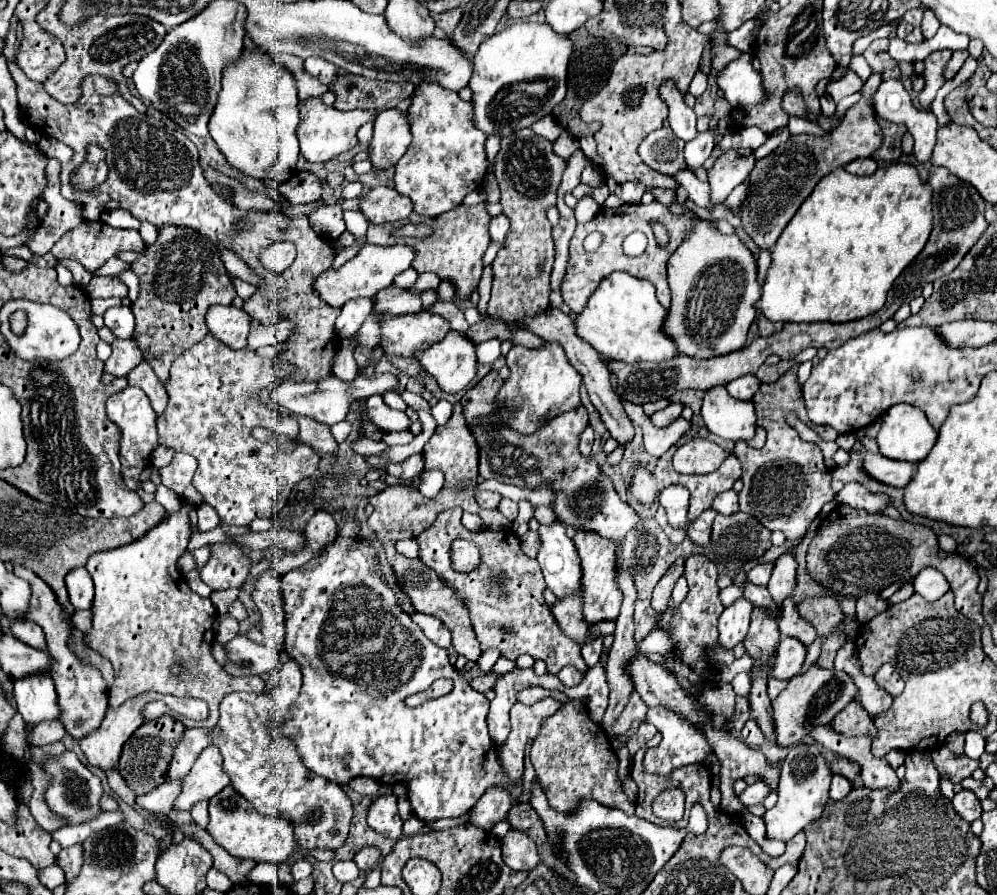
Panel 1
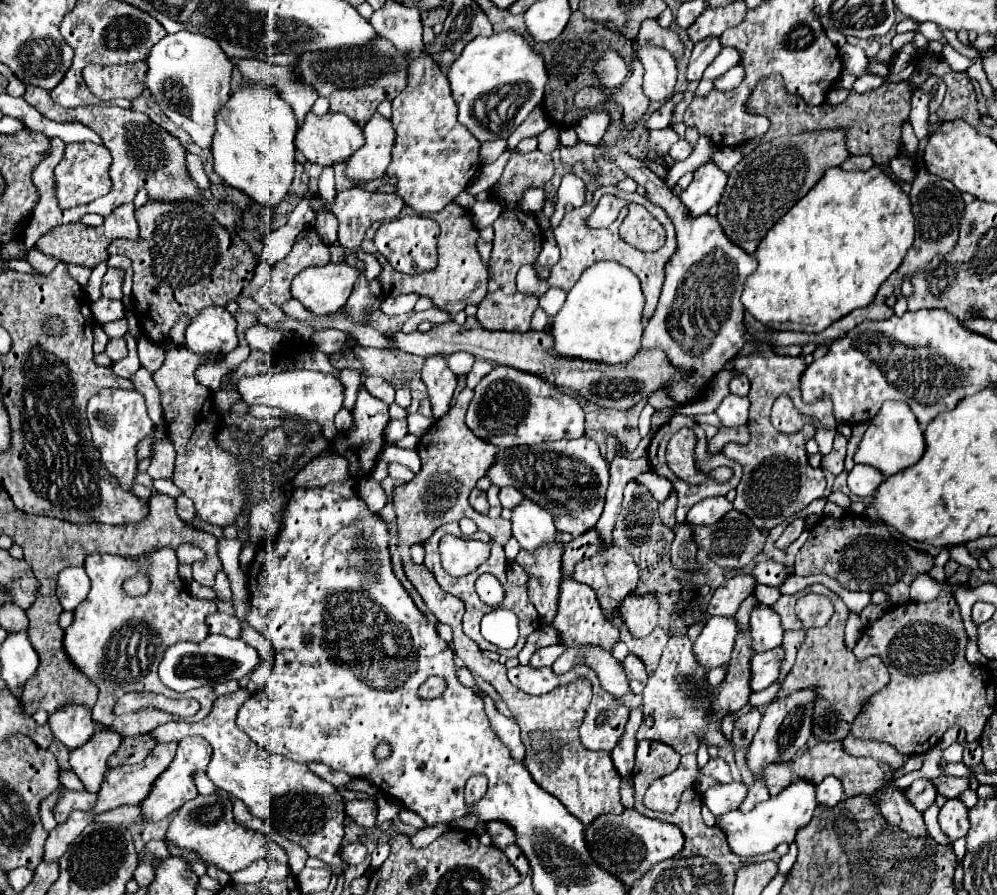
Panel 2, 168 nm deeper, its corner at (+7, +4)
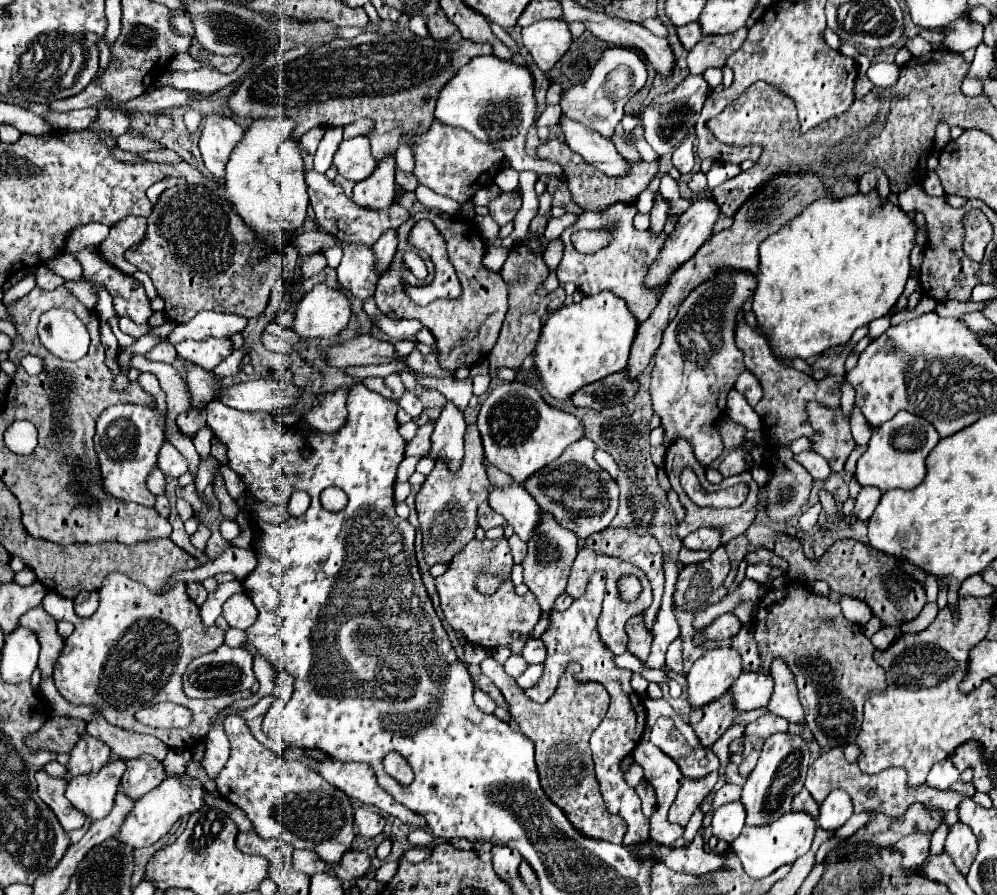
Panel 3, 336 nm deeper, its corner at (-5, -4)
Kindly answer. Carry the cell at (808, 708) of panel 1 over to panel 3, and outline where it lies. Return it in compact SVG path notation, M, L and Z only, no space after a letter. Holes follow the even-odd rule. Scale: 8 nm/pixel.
M789 732L771 736L761 750L755 770L749 774L749 778L743 786L741 802L747 812L745 824L749 824L749 826L771 824L777 818L781 818L783 814L791 812L791 802L803 788L803 782L807 776L807 766L809 766L809 750L807 750L807 742L803 738L793 736Z

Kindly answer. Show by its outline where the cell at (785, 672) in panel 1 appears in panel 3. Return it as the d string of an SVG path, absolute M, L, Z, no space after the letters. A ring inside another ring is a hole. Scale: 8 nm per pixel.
M743 672L729 688L733 696L733 704L739 712L757 710L767 704L773 692L771 676L763 676L761 672Z

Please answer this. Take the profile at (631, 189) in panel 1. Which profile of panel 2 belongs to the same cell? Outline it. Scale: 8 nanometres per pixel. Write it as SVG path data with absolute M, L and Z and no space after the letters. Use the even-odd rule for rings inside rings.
M567 174L562 179L557 192L558 200L555 207L555 212L550 220L550 229L554 230L561 222L565 213L565 204L573 204L575 207L584 205L587 188L585 182L575 176L575 174Z

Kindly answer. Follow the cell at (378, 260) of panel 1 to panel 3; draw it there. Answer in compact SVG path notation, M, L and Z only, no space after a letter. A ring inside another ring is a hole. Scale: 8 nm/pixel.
M315 286L295 308L291 330L305 340L321 340L339 334L351 316L349 300L327 286Z

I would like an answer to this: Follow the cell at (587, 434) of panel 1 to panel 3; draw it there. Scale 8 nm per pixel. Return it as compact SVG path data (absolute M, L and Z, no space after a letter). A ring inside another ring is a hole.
M519 382L495 384L481 406L477 422L489 462L519 484L525 484L535 472L557 460L567 446L583 438L581 420L547 406L535 388Z

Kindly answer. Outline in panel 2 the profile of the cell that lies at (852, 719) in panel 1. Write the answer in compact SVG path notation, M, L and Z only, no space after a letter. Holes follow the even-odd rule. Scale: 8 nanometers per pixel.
M813 584L807 586L795 594L783 594L775 604L775 612L779 612L781 616L781 624L785 630L799 630L801 628L801 620L795 616L793 606L797 602L797 598L801 594L823 594L827 596L833 606L835 606L835 614L831 616L831 620L823 626L823 628L809 628L807 630L807 638L801 644L799 652L797 652L797 662L791 668L787 680L783 682L781 690L777 696L785 696L791 694L793 690L799 688L807 688L809 686L809 674L815 674L815 688L819 692L819 704L815 706L815 714L813 714L813 734L817 740L821 742L831 742L831 740L845 740L849 736L849 730L853 726L855 716L861 712L863 704L881 688L887 686L889 682L889 672L883 664L881 658L867 658L867 660L857 660L853 656L851 650L845 648L843 644L843 628L845 628L845 620L849 614L849 608L843 604L843 600L831 592L827 586L823 584Z

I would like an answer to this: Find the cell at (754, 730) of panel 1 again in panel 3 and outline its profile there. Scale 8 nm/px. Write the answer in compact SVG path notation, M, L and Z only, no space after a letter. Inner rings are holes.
M763 714L759 716L755 722L747 724L745 728L745 748L743 748L743 762L739 764L739 774L741 776L749 776L751 770L757 764L759 752L765 744L765 740L777 732L787 732L787 720L783 720L781 716L775 714Z

